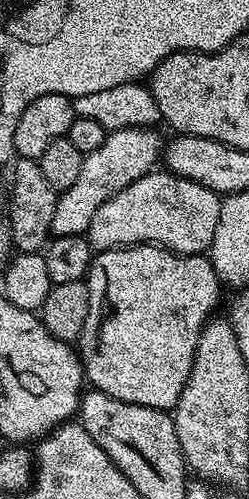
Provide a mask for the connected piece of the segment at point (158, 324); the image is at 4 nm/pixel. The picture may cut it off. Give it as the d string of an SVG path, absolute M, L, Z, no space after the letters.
M140 244L137 246L120 246L117 250L100 250L91 259L91 269L86 276L89 288L89 316L85 316L85 328L77 346L81 351L81 361L86 381L94 389L105 392L117 400L125 400L129 404L141 404L158 410L174 411L177 400L185 388L185 380L189 380L189 372L193 368L193 356L197 352L197 340L201 336L203 327L216 313L215 305L219 302L221 283L215 270L211 267L210 257L203 254L174 254L162 246Z

